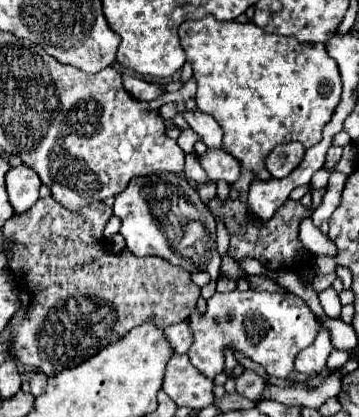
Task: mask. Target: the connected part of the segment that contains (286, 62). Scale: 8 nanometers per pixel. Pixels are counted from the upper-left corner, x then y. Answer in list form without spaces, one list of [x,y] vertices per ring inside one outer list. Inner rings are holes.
[[[212,18],[190,20],[180,26],[180,42],[186,58],[192,62],[194,78],[198,82],[196,104],[202,112],[210,114],[224,130],[222,150],[239,160],[242,174],[232,188],[238,192],[249,190],[254,178],[266,181],[271,178],[265,167],[268,152],[276,144],[298,140],[304,148],[310,148],[322,140],[322,128],[330,122],[334,108],[342,94],[342,82],[338,64],[330,60],[324,44],[300,44],[288,36],[266,34],[256,24],[216,22]]]

